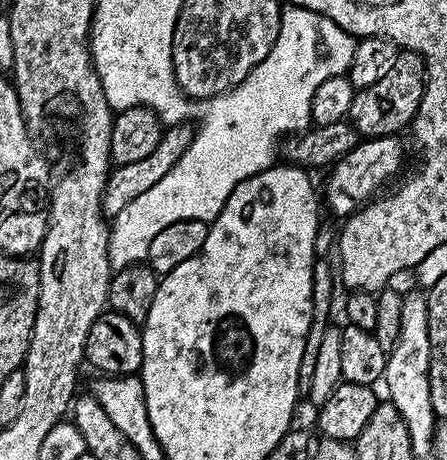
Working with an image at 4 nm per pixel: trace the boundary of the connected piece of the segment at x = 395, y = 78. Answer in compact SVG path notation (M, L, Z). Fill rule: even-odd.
M400 48L395 54L393 67L389 67L386 75L381 75L373 87L355 90L349 114L351 125L363 139L402 134L402 129L404 132L414 121L426 86L427 64L423 62L423 56L412 49Z

